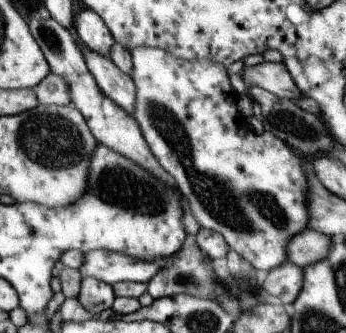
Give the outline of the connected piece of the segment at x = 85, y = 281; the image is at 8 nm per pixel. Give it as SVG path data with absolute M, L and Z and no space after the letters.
M81 277L77 299L82 308L93 316L111 308L115 296L111 285L92 277Z

